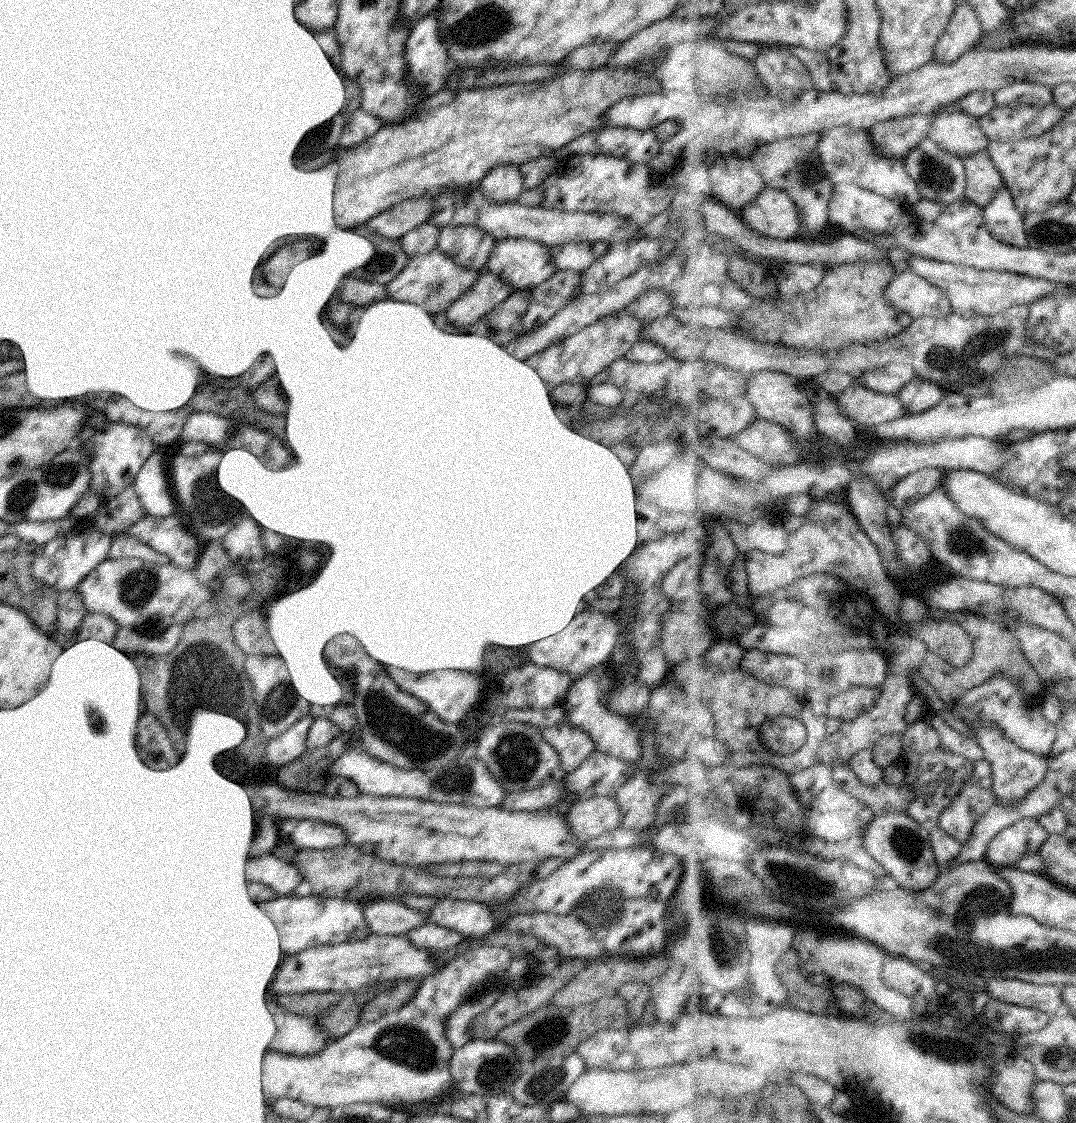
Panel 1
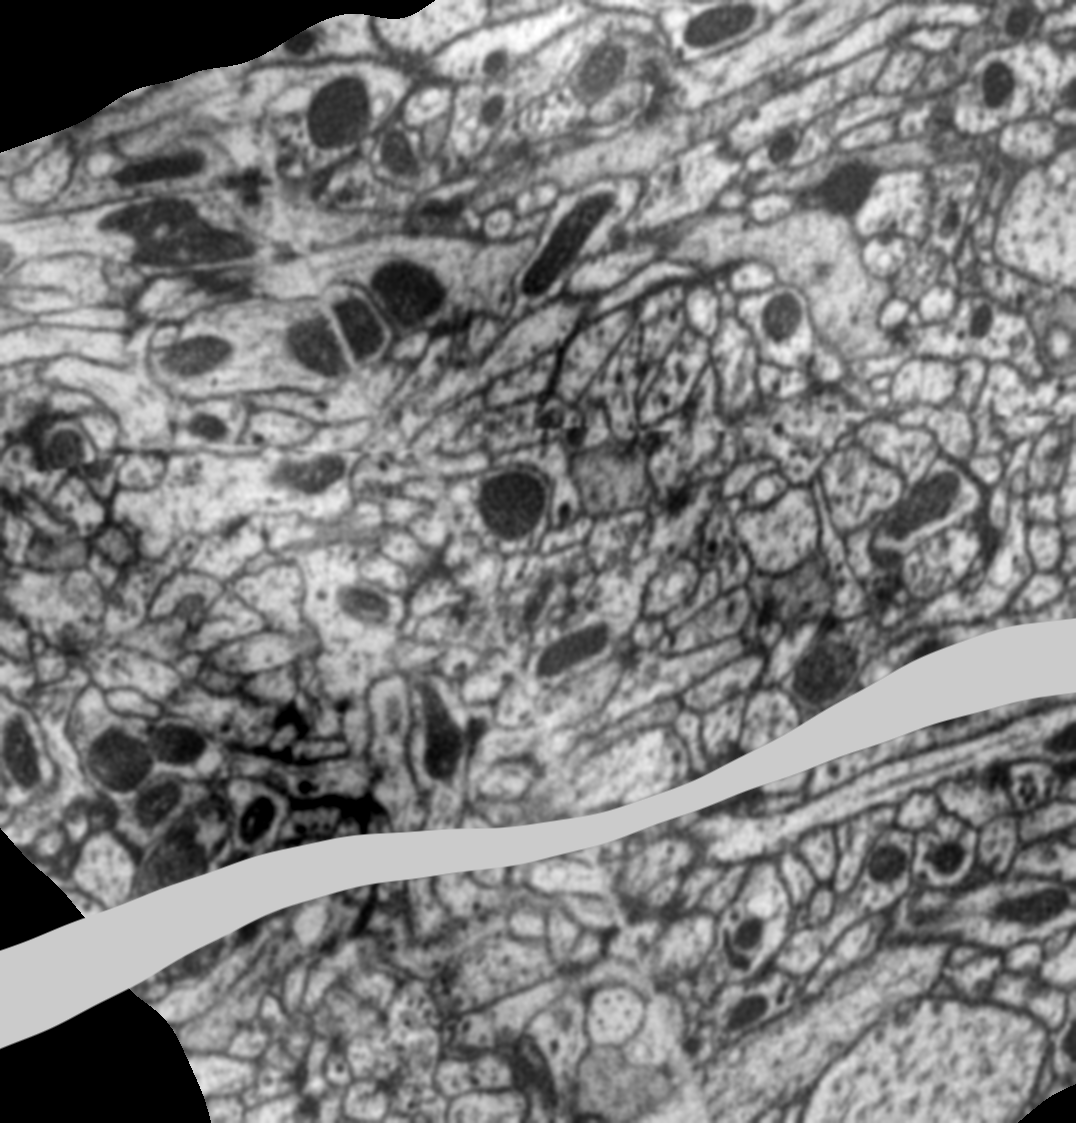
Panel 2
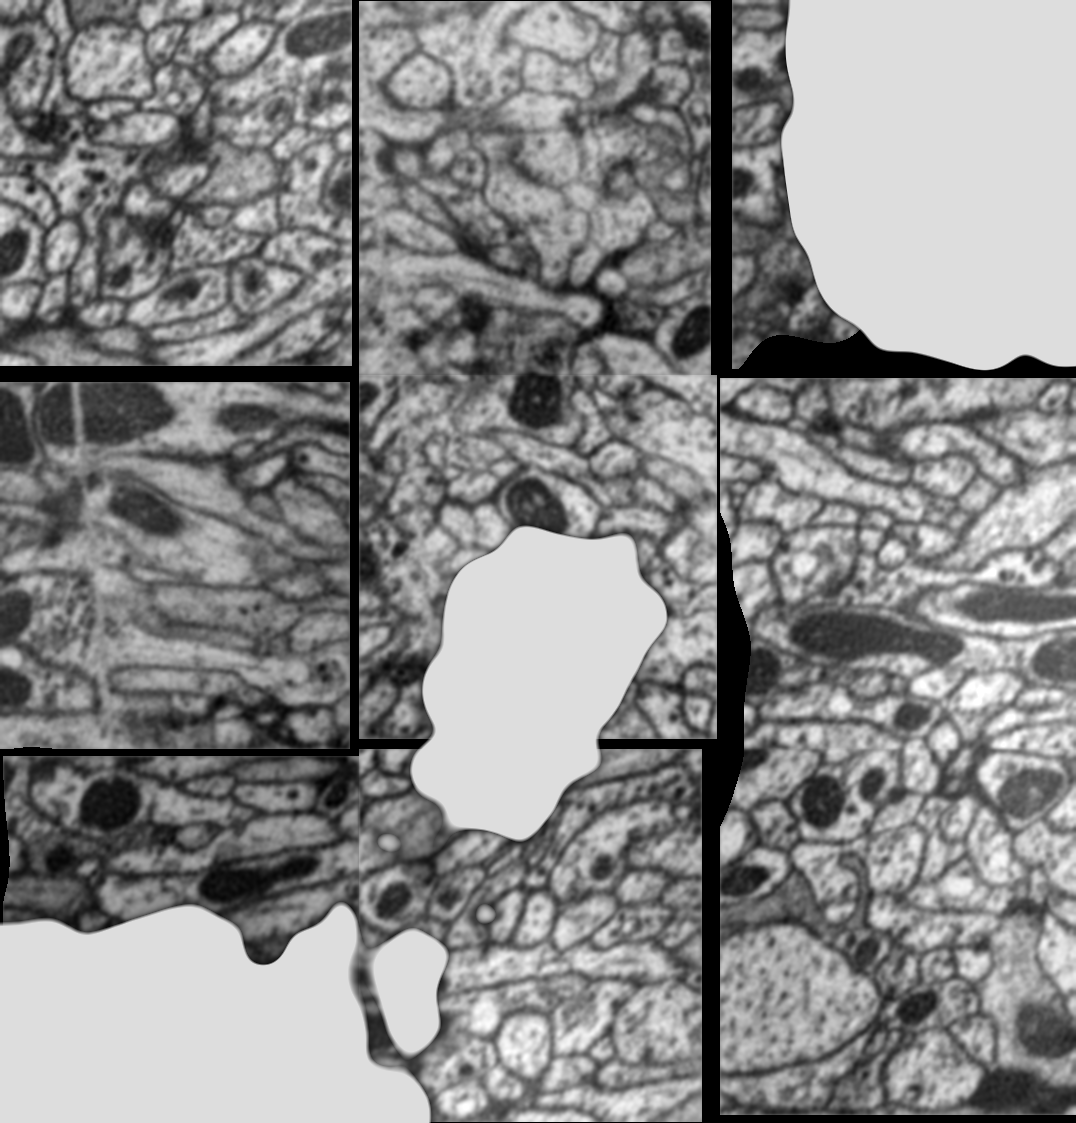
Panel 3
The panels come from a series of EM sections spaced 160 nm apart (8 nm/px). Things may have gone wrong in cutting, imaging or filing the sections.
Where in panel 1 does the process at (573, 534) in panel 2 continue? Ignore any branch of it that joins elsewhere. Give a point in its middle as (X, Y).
(575, 646)

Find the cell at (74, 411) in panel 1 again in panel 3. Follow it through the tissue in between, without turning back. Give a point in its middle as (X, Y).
(768, 769)

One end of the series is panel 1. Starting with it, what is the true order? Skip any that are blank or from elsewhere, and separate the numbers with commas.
1, 3, 2

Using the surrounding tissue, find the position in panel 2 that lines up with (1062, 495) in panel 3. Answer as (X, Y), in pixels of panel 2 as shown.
(1016, 860)

